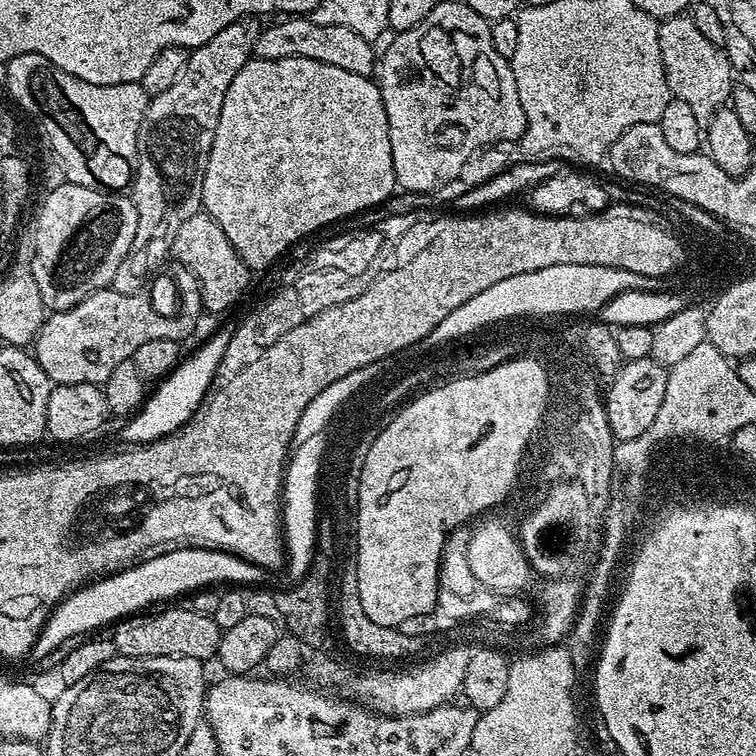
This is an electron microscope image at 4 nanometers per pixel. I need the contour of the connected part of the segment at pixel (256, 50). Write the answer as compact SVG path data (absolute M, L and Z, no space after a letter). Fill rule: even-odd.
M292 14L287 18L280 18L277 24L261 27L258 42L254 42L252 51L257 60L277 60L278 58L314 58L314 62L326 62L330 66L338 66L342 70L350 70L350 74L362 74L371 77L378 68L378 57L373 41L362 38L354 30L346 26L320 26L304 14Z

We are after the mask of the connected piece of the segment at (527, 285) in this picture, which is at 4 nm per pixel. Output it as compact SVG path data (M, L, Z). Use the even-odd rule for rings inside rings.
M571 264L570 266L548 266L543 270L531 271L529 274L518 274L505 281L498 282L497 285L490 286L487 290L482 290L469 301L464 302L462 306L450 314L450 318L424 342L420 348L430 348L436 342L442 342L446 338L458 336L468 332L470 328L476 328L484 322L490 322L500 316L516 314L516 312L554 312L558 311L561 316L569 316L576 312L594 312L599 311L609 300L616 295L628 290L645 290L647 292L661 292L665 289L666 282L663 277L637 274L634 271L622 270L618 267L606 266L586 266L585 264Z

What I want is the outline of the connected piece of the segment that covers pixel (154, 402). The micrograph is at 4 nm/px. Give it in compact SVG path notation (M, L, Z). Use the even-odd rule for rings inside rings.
M234 321L226 323L208 342L204 343L192 357L185 357L181 363L176 367L171 375L162 380L155 388L156 392L152 393L145 399L144 404L141 405L140 411L135 413L125 424L120 432L121 438L130 446L139 446L150 441L160 440L164 436L168 436L177 429L183 427L186 421L189 420L196 412L198 406L203 403L207 396L209 386L212 384L213 378L216 376L217 368L221 364L222 355L226 354L226 349L230 344L230 339L237 329L237 323Z

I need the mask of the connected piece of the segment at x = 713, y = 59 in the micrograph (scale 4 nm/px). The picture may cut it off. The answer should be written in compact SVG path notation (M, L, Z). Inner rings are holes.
M691 15L672 16L669 20L659 21L659 25L658 46L662 46L662 66L666 70L669 93L675 99L686 102L686 106L694 110L698 119L707 122L718 109L729 103L734 87L734 73L732 63L728 61L727 51L717 41L706 38L706 34L702 34L702 30L694 26Z

